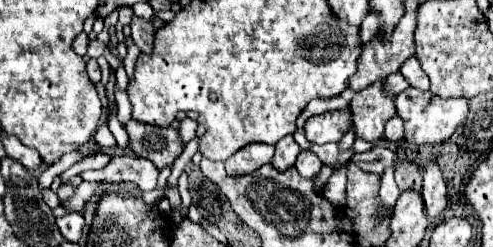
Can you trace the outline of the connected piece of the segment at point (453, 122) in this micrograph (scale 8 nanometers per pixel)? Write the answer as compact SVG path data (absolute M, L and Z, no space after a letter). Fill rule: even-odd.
M406 89L396 95L396 109L404 121L404 139L416 145L444 143L468 115L468 99L442 99L430 91Z

